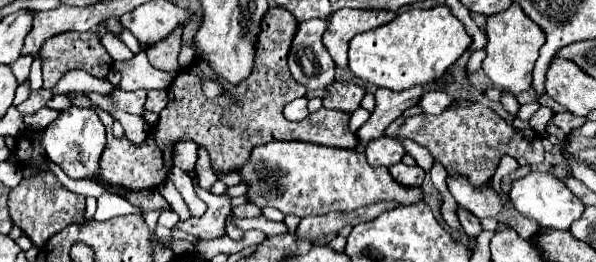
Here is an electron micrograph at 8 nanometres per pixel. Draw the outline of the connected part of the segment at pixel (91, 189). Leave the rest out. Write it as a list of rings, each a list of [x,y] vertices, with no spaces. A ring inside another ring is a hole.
[[[48,162],[47,166],[58,180],[60,180],[63,186],[76,194],[94,196],[94,198],[100,198],[102,194],[108,194],[108,190],[104,190],[104,188],[102,188],[98,182],[94,182],[94,180],[74,180],[68,177],[58,165]]]

